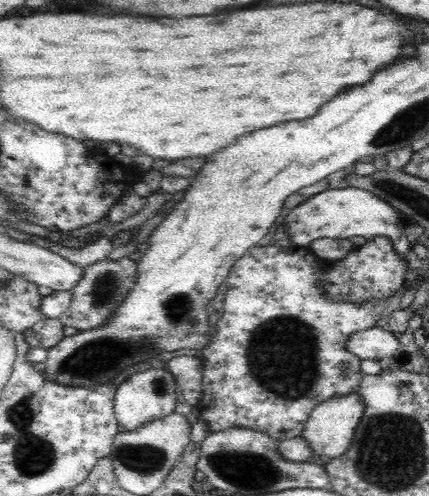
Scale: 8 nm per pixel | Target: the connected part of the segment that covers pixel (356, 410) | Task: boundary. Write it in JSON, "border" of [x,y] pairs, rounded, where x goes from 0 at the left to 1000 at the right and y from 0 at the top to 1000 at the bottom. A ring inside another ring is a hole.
{"border":[[[832,788],[765,802],[765,806],[746,810],[723,833],[709,867],[702,871],[702,881],[723,897],[732,915],[744,921],[793,921],[818,897],[846,831],[848,813]]]}

